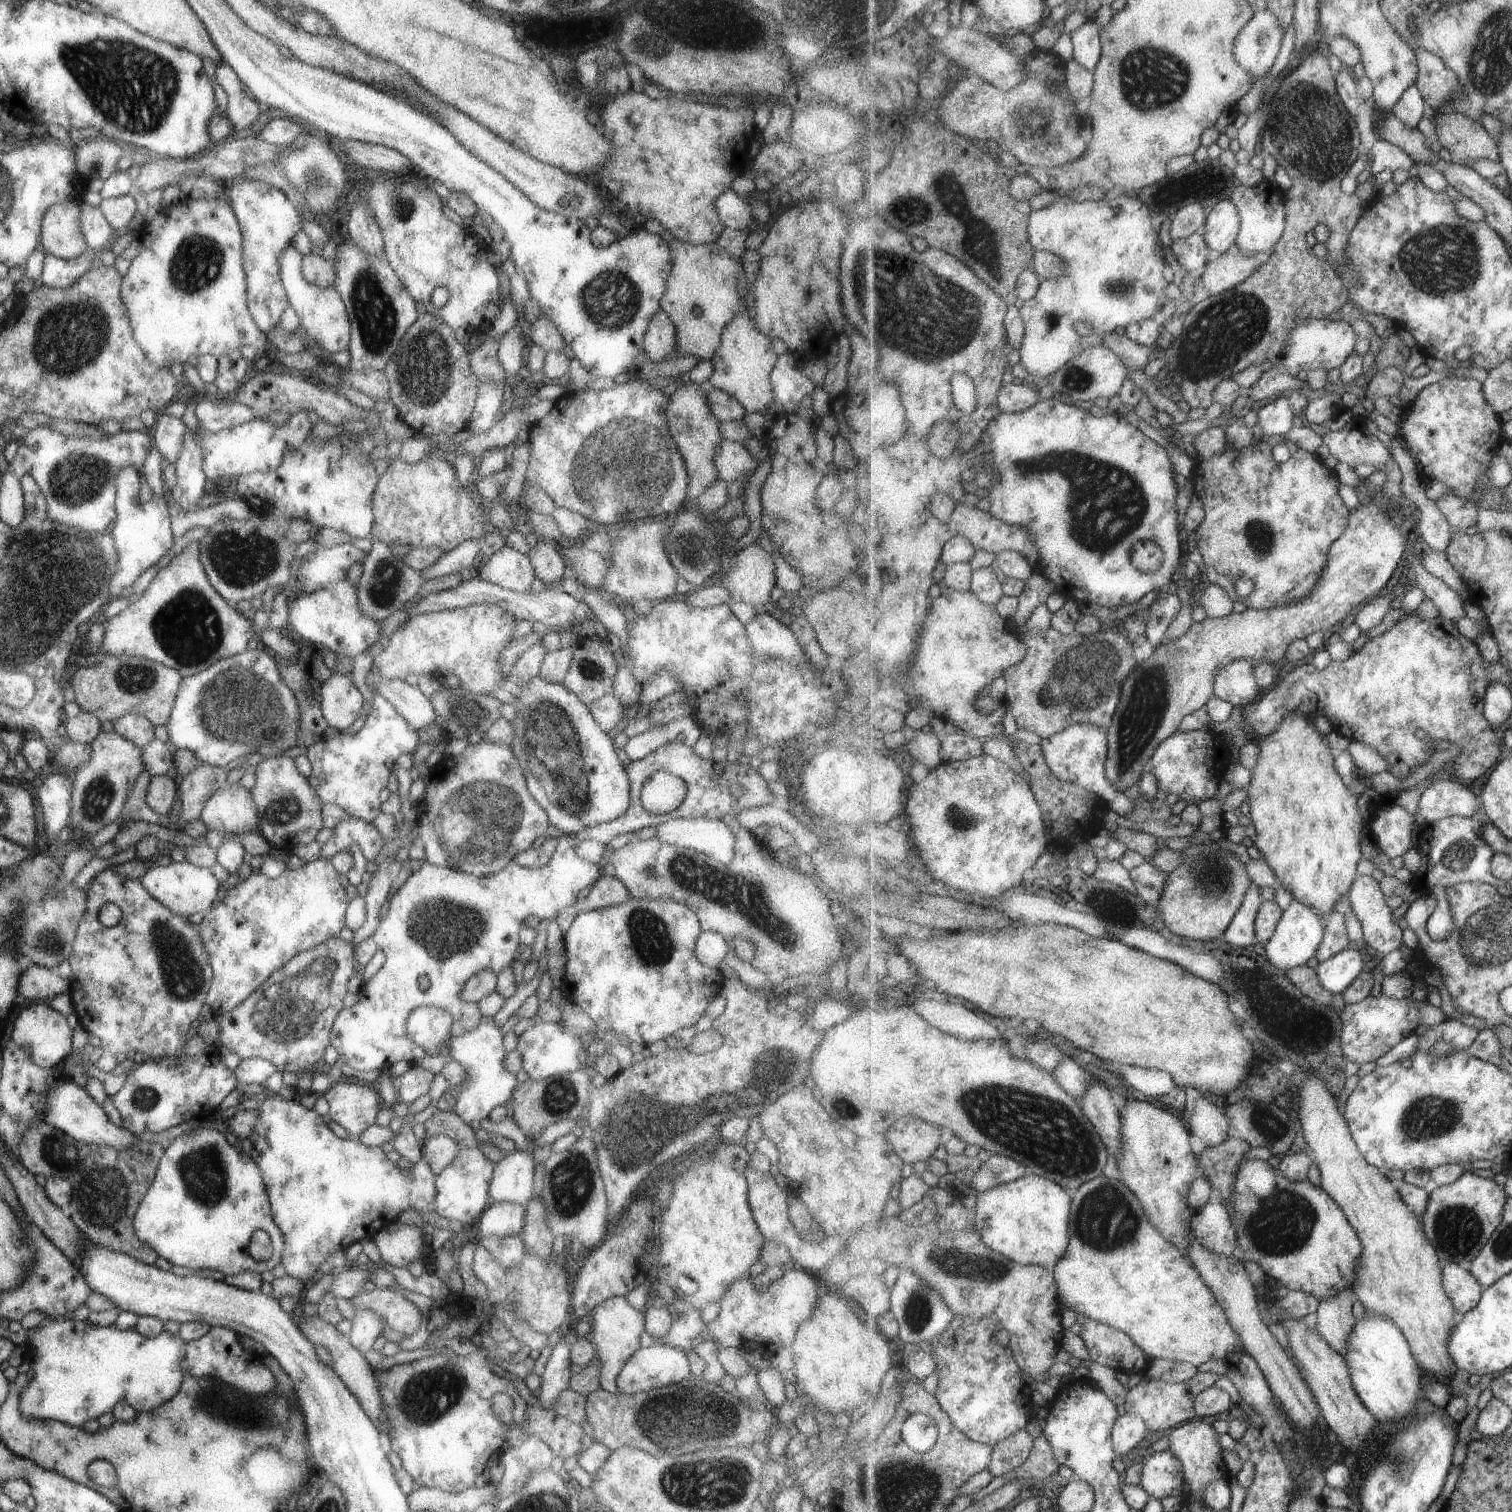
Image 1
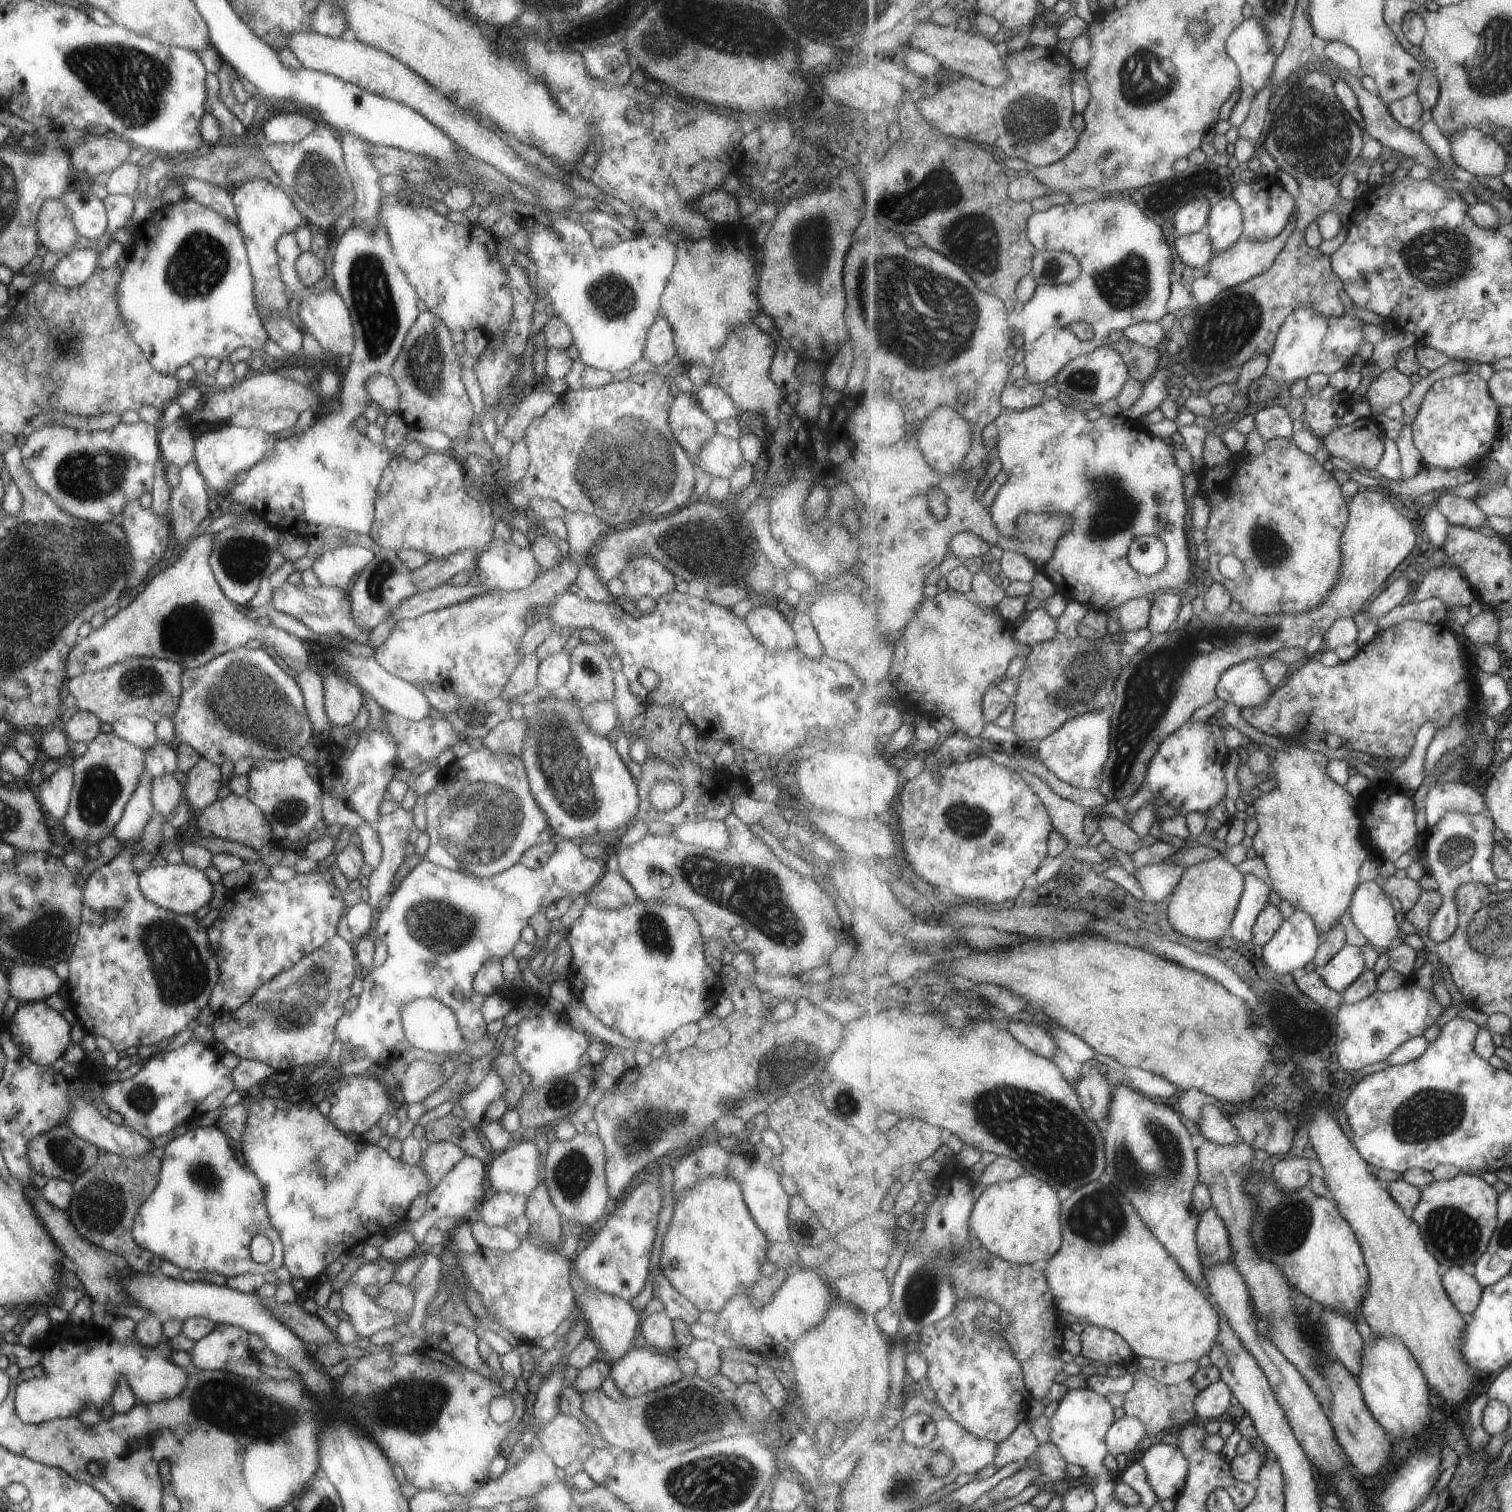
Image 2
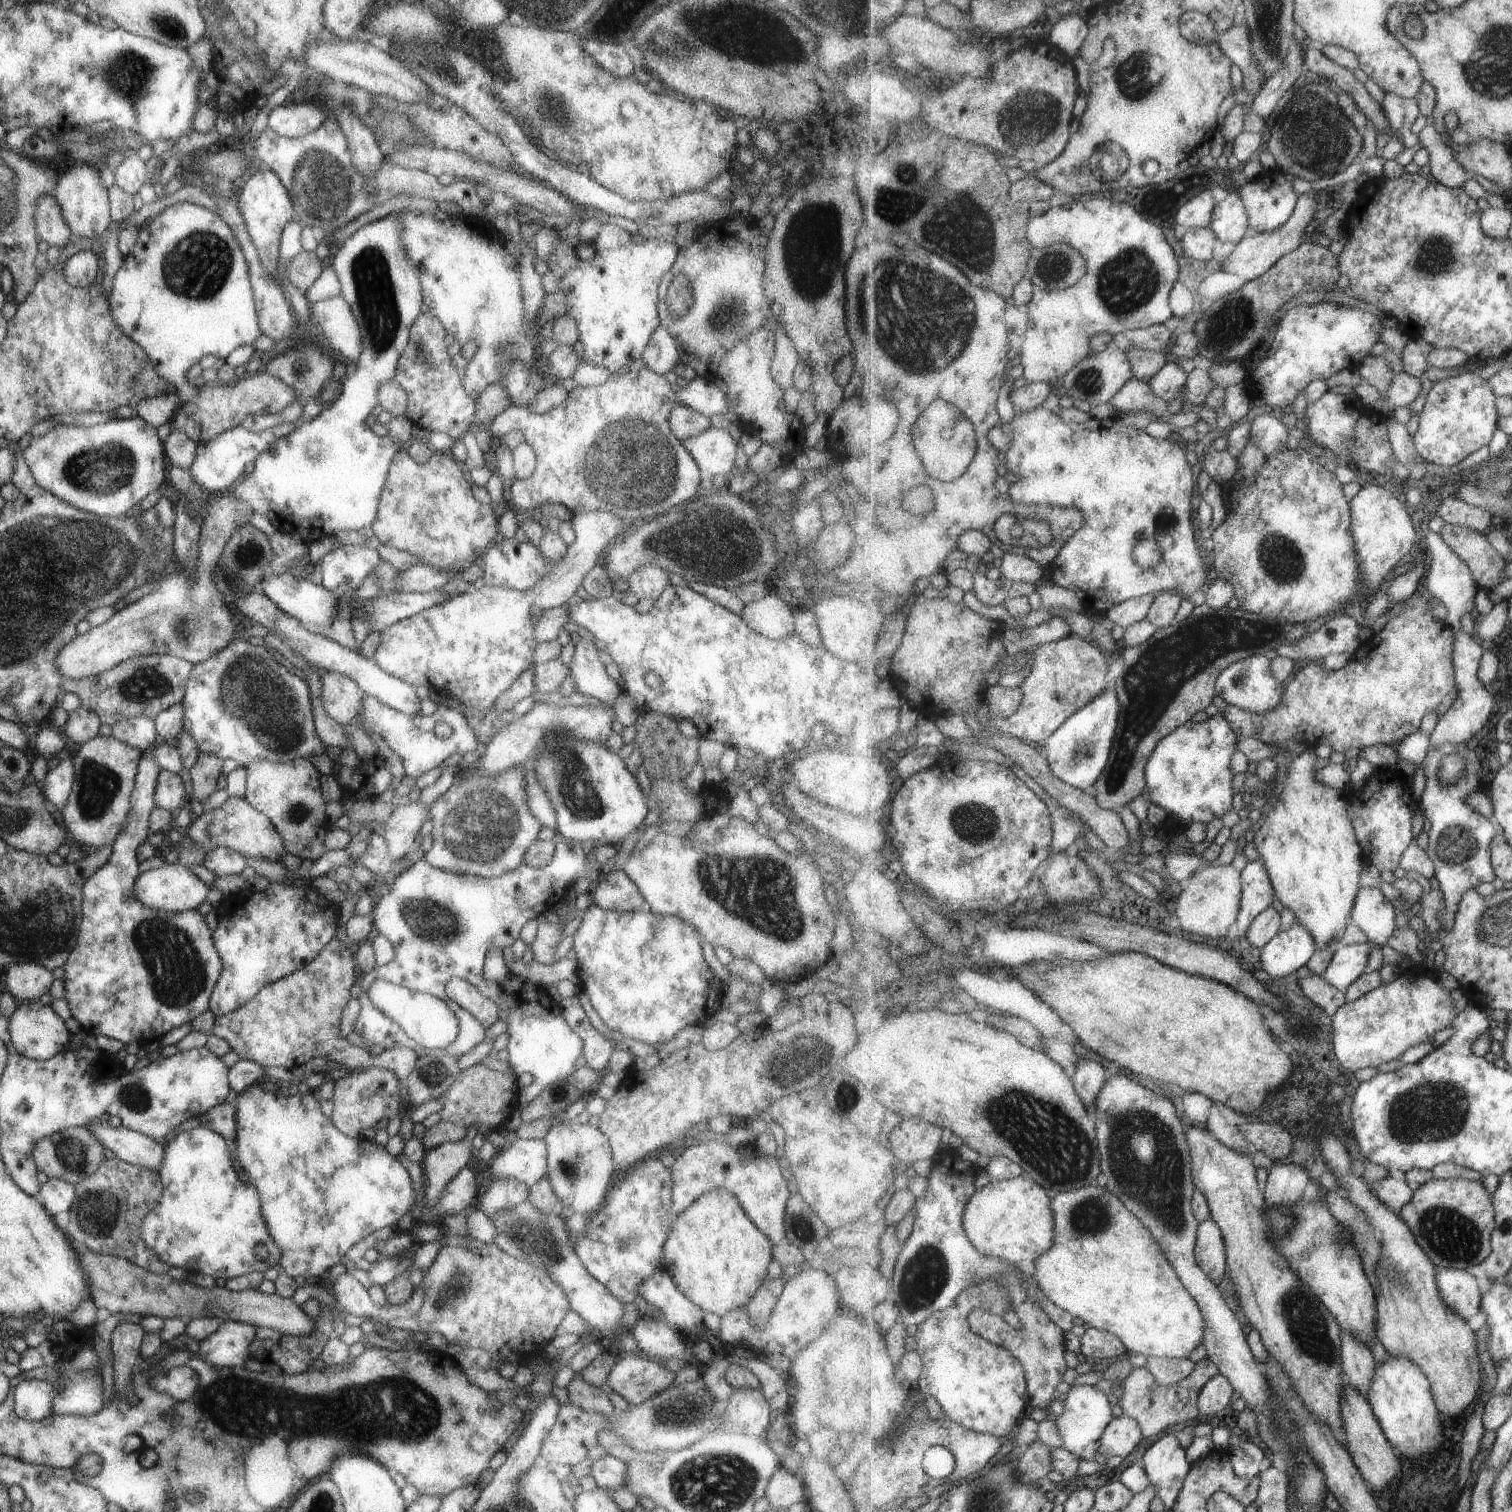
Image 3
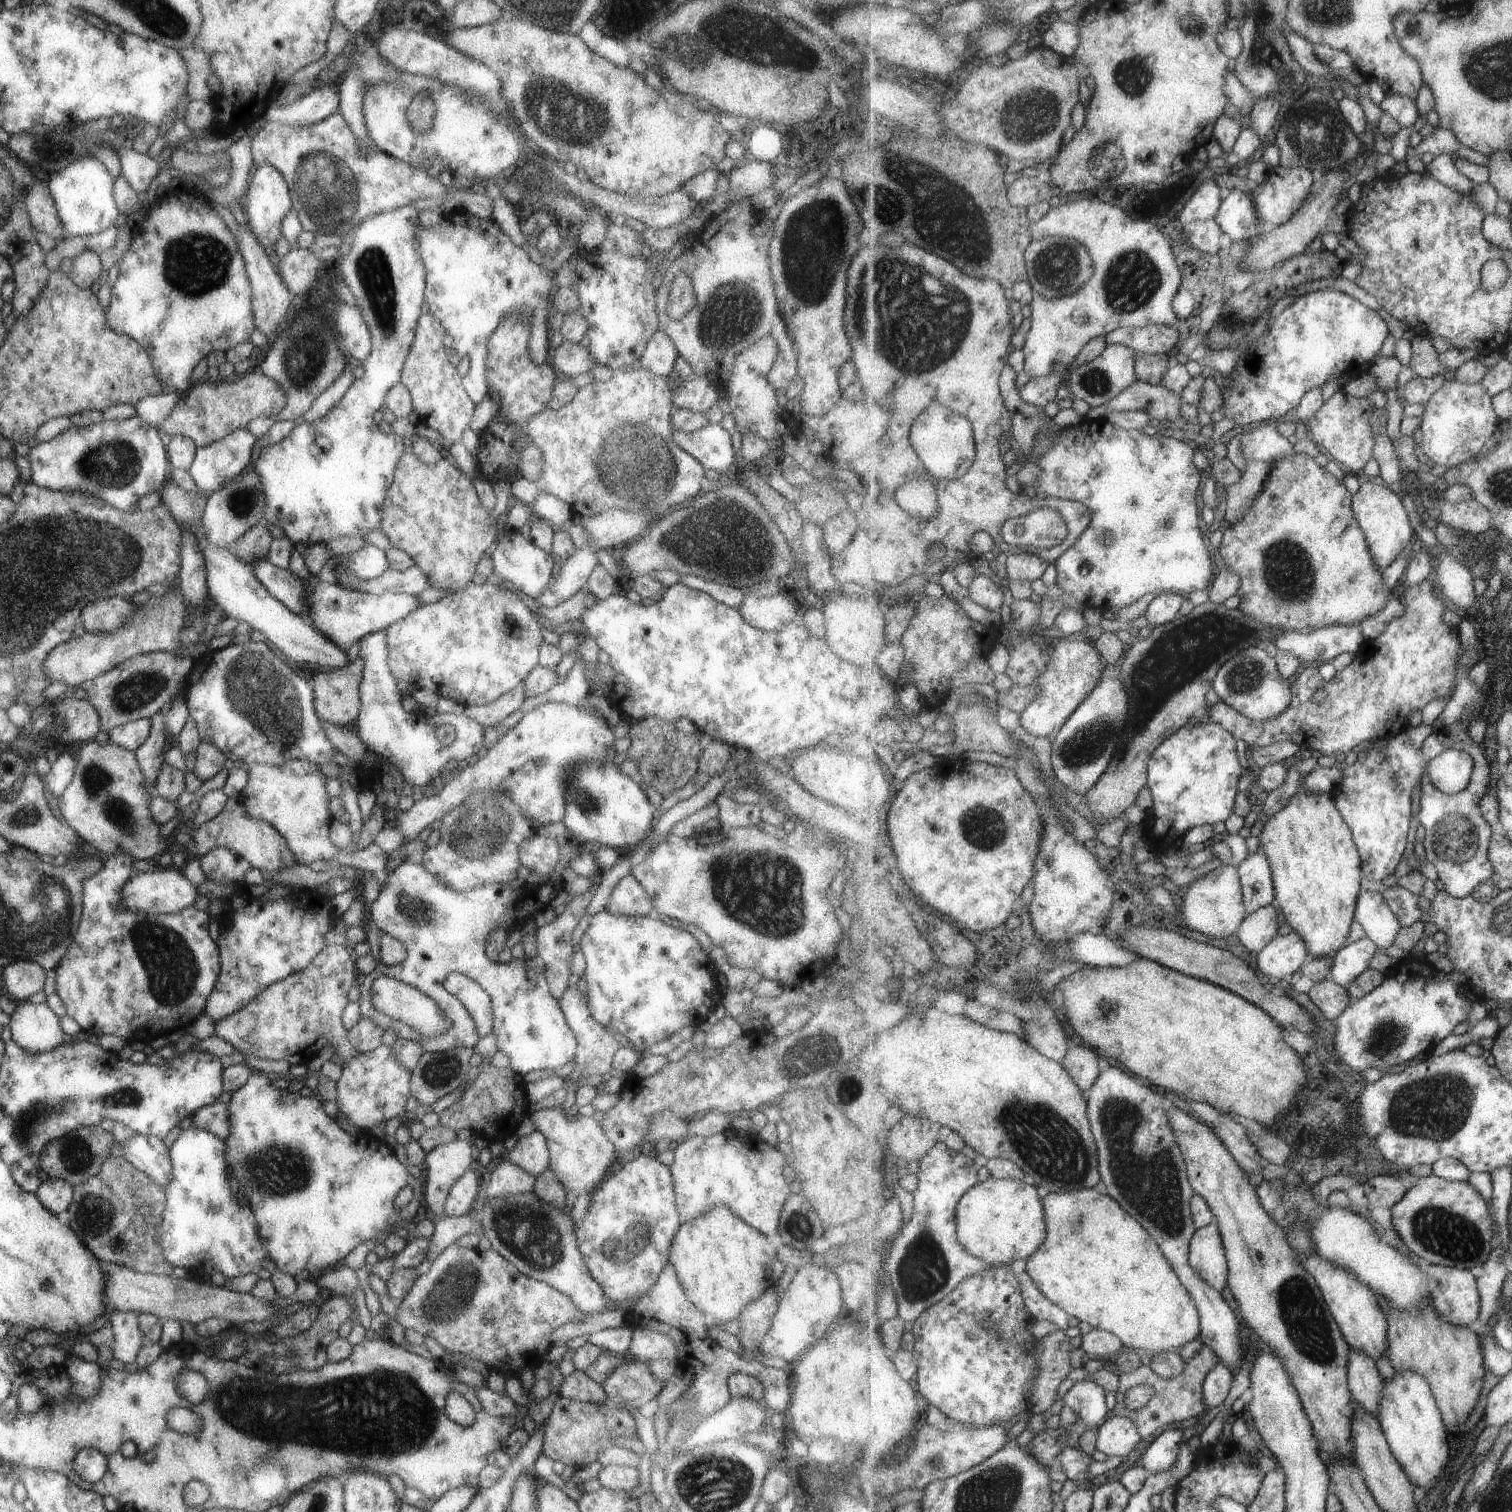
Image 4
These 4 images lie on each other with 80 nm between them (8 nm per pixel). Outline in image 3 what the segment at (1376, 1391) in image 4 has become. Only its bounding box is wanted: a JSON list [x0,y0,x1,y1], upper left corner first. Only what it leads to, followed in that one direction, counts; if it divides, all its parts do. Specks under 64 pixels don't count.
[1341,1328,1377,1397]

